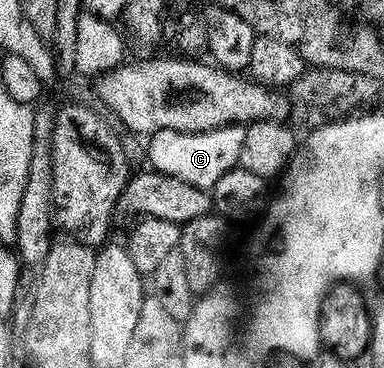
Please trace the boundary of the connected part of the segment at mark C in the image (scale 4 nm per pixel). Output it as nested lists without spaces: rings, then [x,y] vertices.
[[[225,125],[203,133],[156,131],[149,134],[148,141],[150,146],[146,149],[146,157],[150,160],[149,168],[153,172],[184,179],[184,183],[210,191],[220,175],[238,165],[240,147],[244,143],[244,128],[241,125]]]

